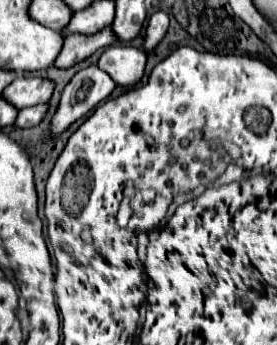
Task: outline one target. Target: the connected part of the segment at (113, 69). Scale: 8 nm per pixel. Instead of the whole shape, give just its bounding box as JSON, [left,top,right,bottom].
[97,44,147,88]

